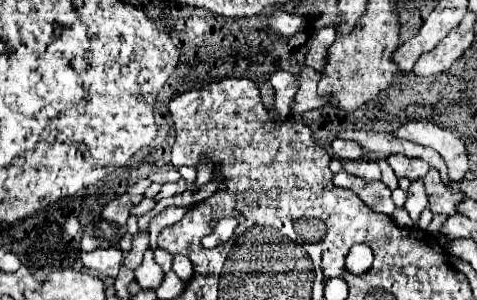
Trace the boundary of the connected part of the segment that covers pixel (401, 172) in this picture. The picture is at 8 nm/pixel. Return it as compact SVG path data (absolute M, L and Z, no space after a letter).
M393 154L387 158L389 166L395 170L397 178L409 178L409 180L419 180L427 174L429 164L417 158L407 158L403 154Z

